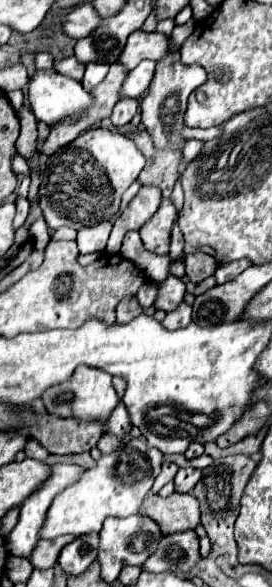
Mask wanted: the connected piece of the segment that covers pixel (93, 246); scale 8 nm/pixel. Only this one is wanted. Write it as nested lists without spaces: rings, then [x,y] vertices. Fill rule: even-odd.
[[[110,221],[98,223],[94,227],[80,229],[78,231],[78,237],[76,237],[80,255],[88,255],[88,253],[94,253],[94,251],[104,249],[106,247],[106,241],[108,241],[108,235],[110,235],[110,229],[112,229],[112,223]]]

